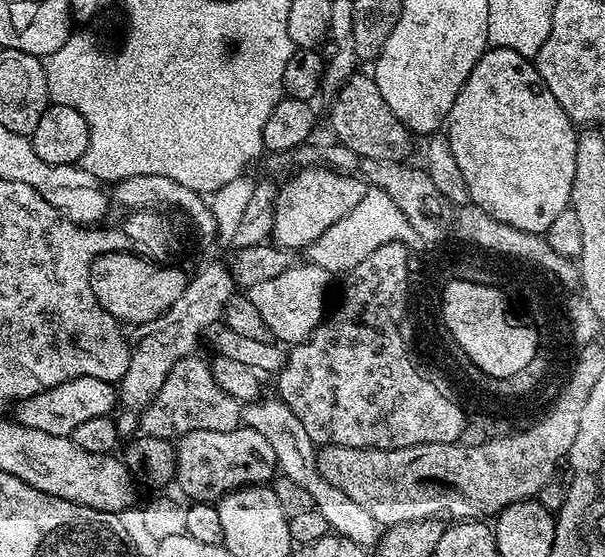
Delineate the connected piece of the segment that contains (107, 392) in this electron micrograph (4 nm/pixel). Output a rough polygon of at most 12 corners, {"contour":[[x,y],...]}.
{"contour":[[76,377],[17,404],[25,427],[70,437],[118,407],[115,384]]}

